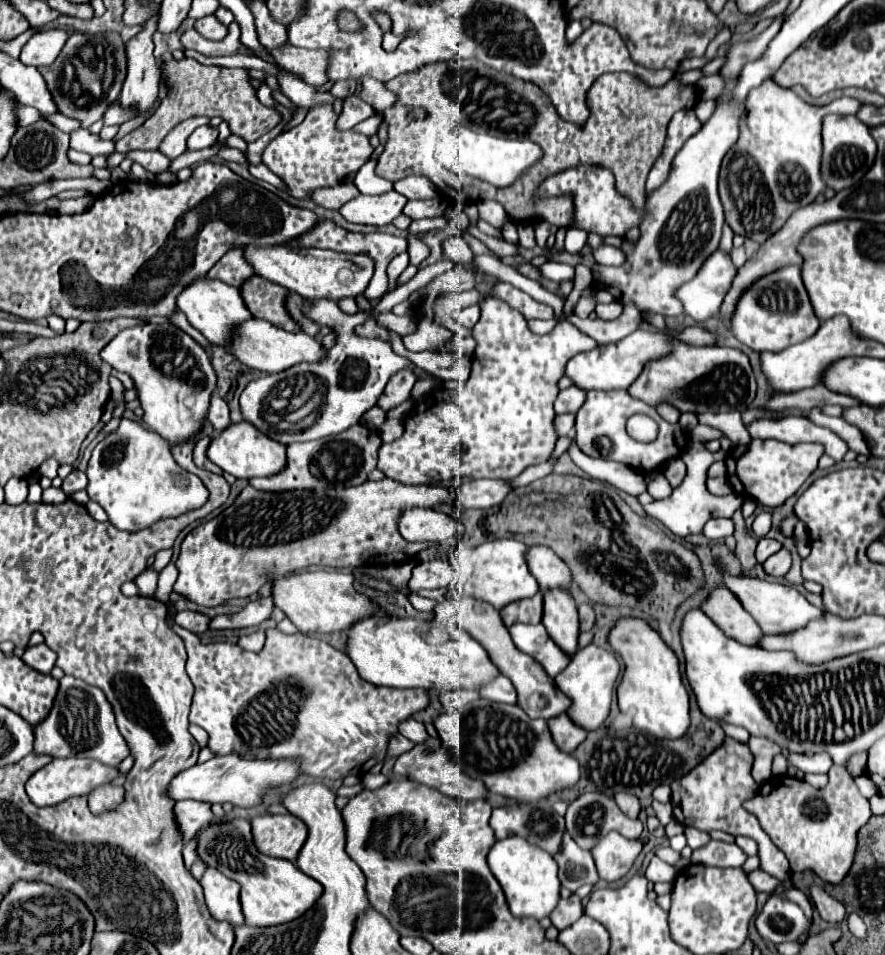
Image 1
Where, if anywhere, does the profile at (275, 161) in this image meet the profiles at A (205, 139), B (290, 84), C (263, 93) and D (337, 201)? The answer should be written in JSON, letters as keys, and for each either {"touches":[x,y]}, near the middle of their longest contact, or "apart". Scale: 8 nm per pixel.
{"A":"apart","B":{"touches":[319,105]},"C":"apart","D":{"touches":[325,186]}}

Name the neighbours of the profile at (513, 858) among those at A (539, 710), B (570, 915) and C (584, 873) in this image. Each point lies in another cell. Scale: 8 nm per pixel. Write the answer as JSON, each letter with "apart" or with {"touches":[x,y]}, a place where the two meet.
{"A":"apart","B":{"touches":[554,906]},"C":{"touches":[557,871]}}

